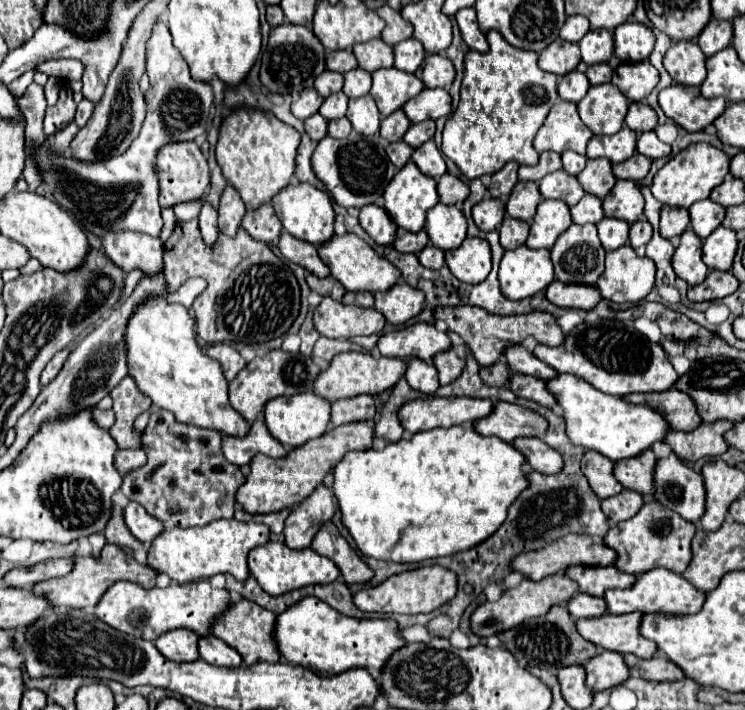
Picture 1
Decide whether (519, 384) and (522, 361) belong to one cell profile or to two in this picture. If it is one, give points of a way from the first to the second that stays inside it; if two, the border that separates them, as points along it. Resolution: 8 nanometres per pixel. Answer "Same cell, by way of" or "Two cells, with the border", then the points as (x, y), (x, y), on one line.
Two cells, with the border (512, 374), (518, 373), (525, 374), (528, 376), (534, 375), (536, 378), (540, 378), (540, 380), (546, 381)

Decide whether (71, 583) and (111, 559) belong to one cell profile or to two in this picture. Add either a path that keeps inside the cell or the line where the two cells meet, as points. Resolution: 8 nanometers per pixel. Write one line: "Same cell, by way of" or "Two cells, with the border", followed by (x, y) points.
Same cell, by way of (94, 582)

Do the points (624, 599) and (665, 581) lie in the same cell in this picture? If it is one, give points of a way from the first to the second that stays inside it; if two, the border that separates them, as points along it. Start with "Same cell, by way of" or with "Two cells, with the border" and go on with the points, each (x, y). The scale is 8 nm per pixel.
Same cell, by way of (644, 584)

